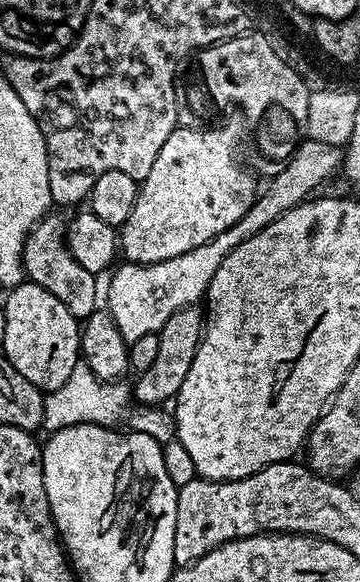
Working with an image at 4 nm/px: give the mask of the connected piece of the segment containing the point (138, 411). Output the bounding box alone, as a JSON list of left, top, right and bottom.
[42,361,176,444]

